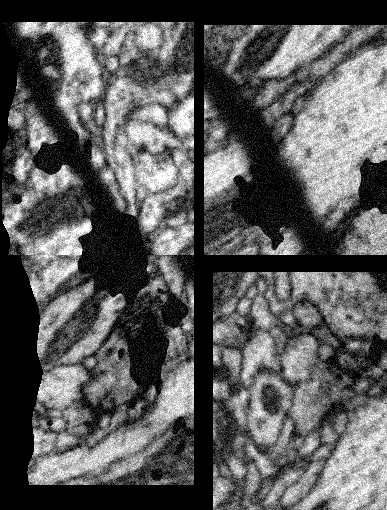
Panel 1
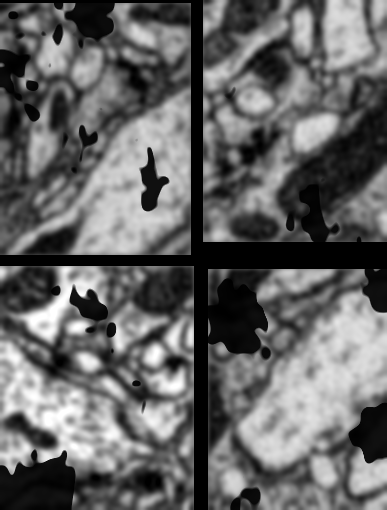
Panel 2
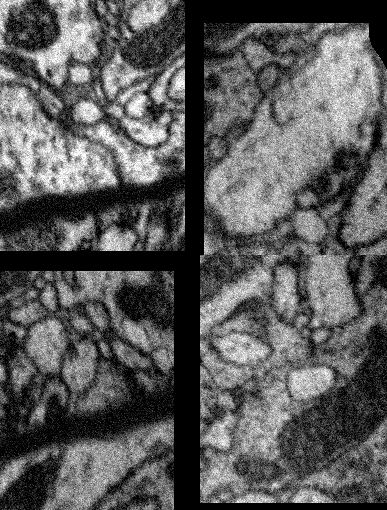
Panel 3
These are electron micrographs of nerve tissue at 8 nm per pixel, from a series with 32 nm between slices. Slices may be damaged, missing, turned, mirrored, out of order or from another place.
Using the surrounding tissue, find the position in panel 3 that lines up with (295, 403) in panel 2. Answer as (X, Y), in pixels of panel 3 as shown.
(277, 150)

